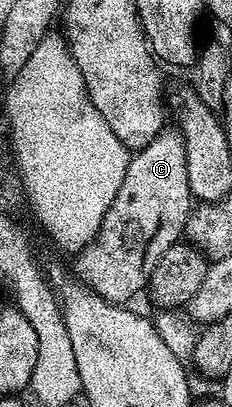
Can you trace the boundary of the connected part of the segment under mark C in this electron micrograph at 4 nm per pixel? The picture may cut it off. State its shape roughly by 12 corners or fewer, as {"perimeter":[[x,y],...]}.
{"perimeter":[[164,127],[125,179],[73,273],[127,303],[184,236],[185,143]]}

